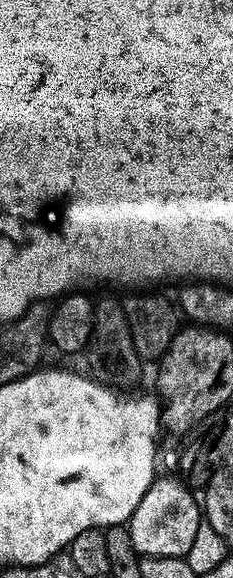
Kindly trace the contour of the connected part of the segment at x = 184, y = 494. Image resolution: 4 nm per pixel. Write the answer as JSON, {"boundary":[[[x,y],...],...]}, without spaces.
{"boundary":[[[154,478],[152,485],[143,493],[143,501],[135,509],[128,521],[129,536],[138,555],[151,559],[175,557],[184,559],[195,542],[195,533],[199,533],[203,522],[203,511],[199,499],[185,486],[180,478]]]}

